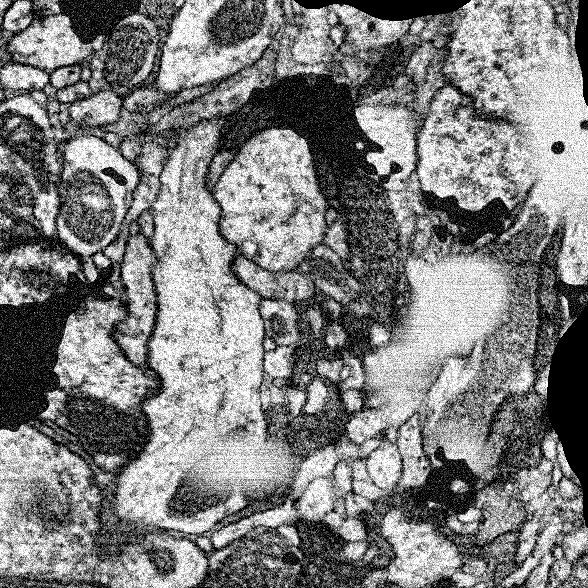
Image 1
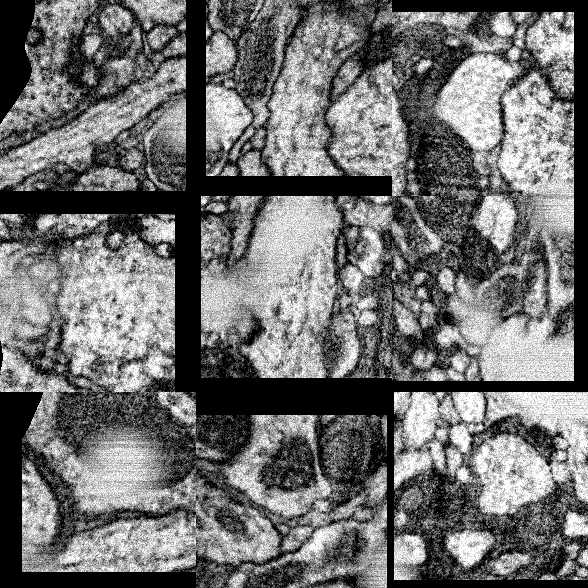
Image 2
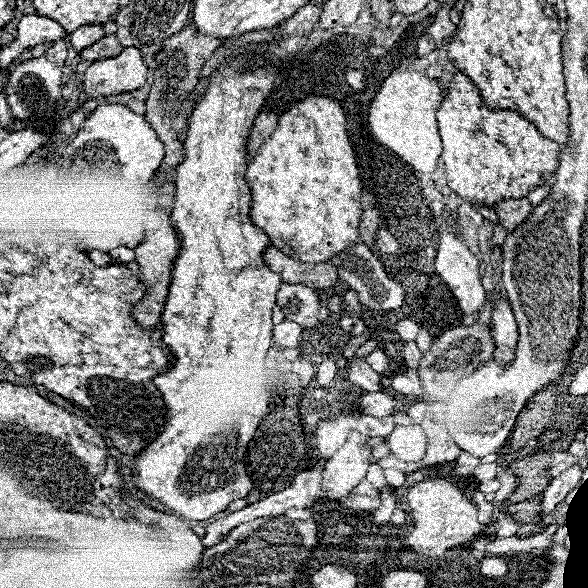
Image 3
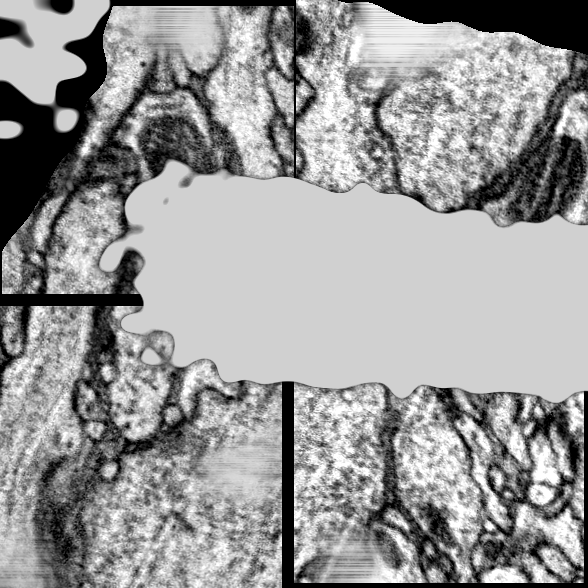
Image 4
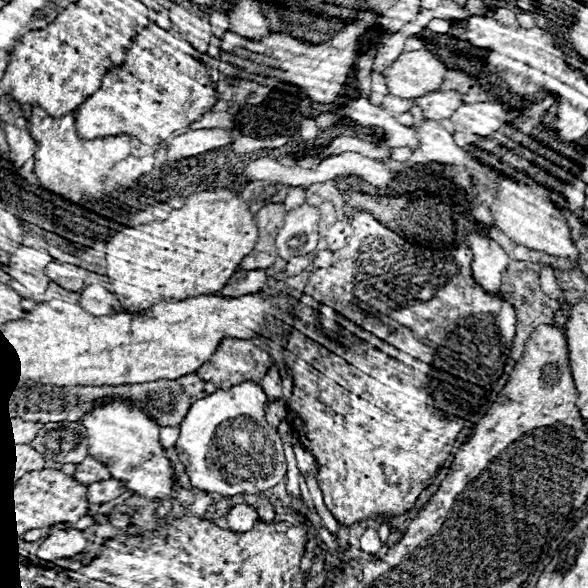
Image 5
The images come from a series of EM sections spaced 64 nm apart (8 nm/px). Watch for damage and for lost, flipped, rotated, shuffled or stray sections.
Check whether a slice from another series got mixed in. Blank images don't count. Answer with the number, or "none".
4

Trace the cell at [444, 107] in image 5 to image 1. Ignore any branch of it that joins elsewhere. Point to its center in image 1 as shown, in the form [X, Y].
[384, 466]

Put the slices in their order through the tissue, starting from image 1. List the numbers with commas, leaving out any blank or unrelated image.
1, 3, 2, 5

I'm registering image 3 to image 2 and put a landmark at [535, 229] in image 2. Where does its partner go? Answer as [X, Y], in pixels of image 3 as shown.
[500, 274]

